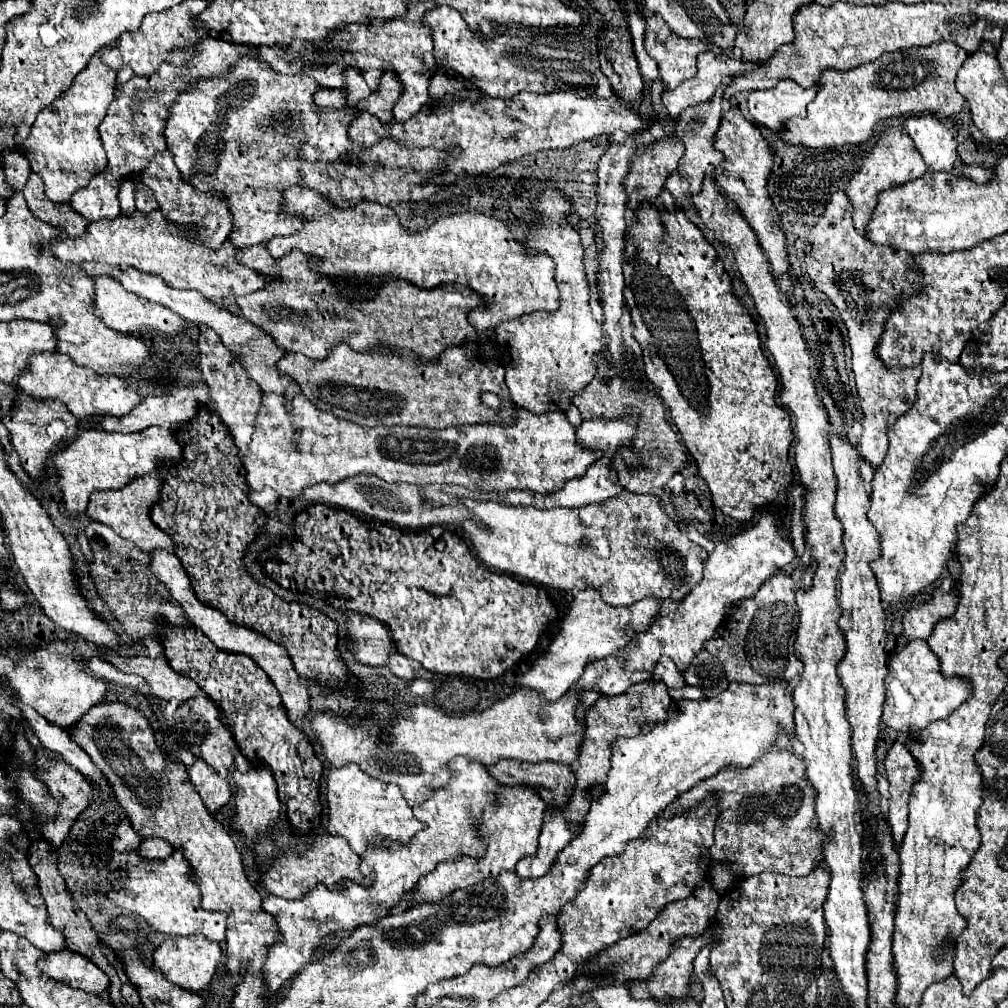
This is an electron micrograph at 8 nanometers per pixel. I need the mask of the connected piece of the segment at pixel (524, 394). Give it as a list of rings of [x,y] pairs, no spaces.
[[[546,188],[542,192],[538,210],[544,216],[542,226],[526,242],[534,252],[544,250],[554,258],[560,308],[552,314],[532,312],[502,322],[496,328],[496,336],[498,350],[506,368],[506,386],[512,400],[534,414],[544,414],[550,410],[566,412],[572,396],[594,378],[594,358],[604,350],[604,336],[588,306],[590,288],[584,274],[580,238],[572,230],[572,224],[564,220],[570,214],[570,202],[566,202],[558,190]]]

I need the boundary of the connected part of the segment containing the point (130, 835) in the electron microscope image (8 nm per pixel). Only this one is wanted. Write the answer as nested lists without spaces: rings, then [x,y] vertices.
[[[122,820],[116,826],[114,832],[114,840],[112,840],[112,848],[116,852],[124,852],[124,850],[136,850],[136,846],[142,842],[140,834],[136,834],[136,830],[132,828],[130,820]]]

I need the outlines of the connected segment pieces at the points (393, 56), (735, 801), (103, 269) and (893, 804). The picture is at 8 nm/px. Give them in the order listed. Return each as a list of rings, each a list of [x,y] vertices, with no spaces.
[[[418,2],[408,6],[408,16],[396,18],[396,20],[374,20],[366,26],[350,24],[344,30],[340,30],[336,36],[332,36],[326,42],[292,42],[288,48],[268,48],[260,46],[260,58],[266,60],[276,72],[280,74],[306,74],[316,78],[326,88],[340,88],[340,68],[344,66],[358,66],[362,72],[368,72],[368,84],[370,90],[376,92],[380,88],[382,74],[388,72],[388,66],[392,66],[392,74],[400,80],[402,92],[400,98],[394,102],[392,116],[396,122],[406,122],[408,118],[416,116],[424,102],[428,100],[428,80],[436,70],[436,58],[434,58],[434,42],[428,28],[424,28],[424,14],[432,10],[434,2]]]
[[[766,752],[760,760],[744,770],[724,768],[716,776],[680,794],[680,798],[676,798],[676,802],[672,802],[672,806],[668,806],[660,818],[674,818],[676,814],[694,810],[708,794],[714,794],[718,800],[716,842],[710,848],[710,858],[712,862],[728,864],[728,870],[734,874],[736,880],[762,872],[806,876],[810,874],[810,870],[816,868],[816,860],[822,862],[822,842],[826,836],[818,830],[818,818],[814,812],[816,790],[806,780],[806,764],[800,756],[794,756],[790,752]]]
[[[80,262],[80,270],[84,270],[90,278],[96,278],[96,276],[116,278],[128,292],[138,294],[138,296],[154,302],[154,304],[166,306],[172,312],[176,312],[182,318],[186,318],[188,322],[212,328],[216,334],[220,334],[222,342],[230,350],[236,350],[236,354],[240,354],[240,364],[258,382],[262,392],[284,394],[284,402],[288,402],[288,406],[292,406],[294,394],[302,392],[300,386],[296,386],[294,378],[288,378],[288,374],[280,374],[280,370],[276,370],[276,362],[280,358],[284,358],[288,352],[280,350],[280,346],[276,346],[276,342],[272,342],[272,338],[268,338],[268,334],[258,330],[258,326],[248,322],[244,316],[232,314],[224,304],[212,302],[210,298],[204,298],[196,290],[176,290],[176,288],[170,288],[166,282],[162,282],[162,278],[156,278],[154,274],[140,274],[140,270],[120,270],[120,266],[104,266],[102,262]]]
[[[896,740],[884,762],[884,770],[890,780],[888,824],[896,846],[900,846],[900,840],[908,828],[908,798],[912,792],[912,780],[920,778],[918,768],[920,764],[912,758],[906,740]]]

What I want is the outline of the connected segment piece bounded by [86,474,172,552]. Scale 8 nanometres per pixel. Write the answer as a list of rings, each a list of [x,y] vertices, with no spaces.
[[[144,474],[140,478],[134,478],[128,486],[120,490],[94,492],[90,496],[86,512],[92,520],[110,526],[116,534],[134,542],[144,552],[154,552],[158,548],[172,550],[172,538],[168,538],[168,534],[164,534],[162,530],[156,530],[156,524],[148,514],[148,510],[152,510],[152,502],[156,502],[156,494],[160,494],[160,478],[156,478],[154,474]]]

